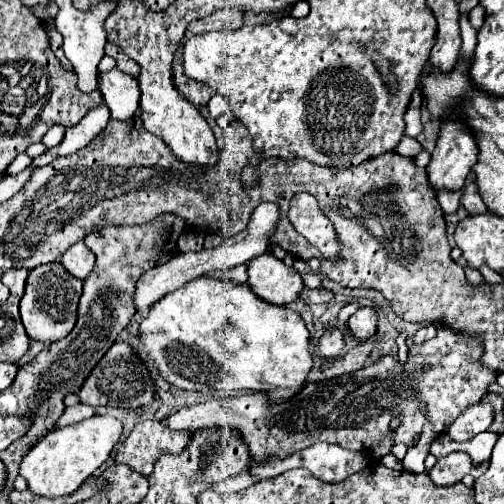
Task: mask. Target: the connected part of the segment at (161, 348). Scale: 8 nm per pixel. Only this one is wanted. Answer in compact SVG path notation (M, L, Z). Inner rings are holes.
M216 277L188 281L184 287L154 303L148 317L140 323L140 339L168 383L186 391L262 391L270 405L286 403L300 393L314 365L308 351L310 333L296 311L258 299L248 285L232 285Z

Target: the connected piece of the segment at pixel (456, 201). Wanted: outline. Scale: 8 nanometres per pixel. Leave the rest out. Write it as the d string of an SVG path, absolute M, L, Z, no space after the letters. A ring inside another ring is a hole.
M438 191L438 203L444 211L444 215L456 213L460 207L460 193L450 193L450 191Z

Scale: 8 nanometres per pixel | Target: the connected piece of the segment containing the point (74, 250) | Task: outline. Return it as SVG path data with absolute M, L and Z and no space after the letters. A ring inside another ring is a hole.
M82 241L74 243L72 247L68 247L68 249L62 253L62 257L60 257L62 267L64 267L70 275L74 275L74 277L78 277L78 279L84 279L84 277L92 271L94 261L96 261L96 257L92 255L92 251L88 251L88 247L86 247Z

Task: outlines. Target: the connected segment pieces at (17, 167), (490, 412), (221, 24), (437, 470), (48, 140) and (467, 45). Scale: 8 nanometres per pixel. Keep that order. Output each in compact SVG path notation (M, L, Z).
M22 153L22 155L18 155L18 157L14 159L12 167L8 167L8 173L10 173L10 175L16 175L16 173L24 171L26 167L30 167L30 163L32 163L32 157L28 157L26 153Z
M480 401L470 405L462 415L456 417L456 421L448 429L448 435L454 441L468 441L478 433L488 431L492 421L494 421L494 407L486 401Z
M232 7L220 9L214 15L202 19L204 31L212 31L212 29L228 29L228 31L234 31L234 29L238 29L242 25L244 25L244 13L240 9L232 9Z
M458 451L446 457L440 457L428 475L436 485L452 485L452 483L458 483L464 475L474 473L474 469L478 467L480 465L474 465L470 455Z
M56 125L56 127L50 127L48 129L48 135L44 135L44 139L42 139L42 143L46 145L46 147L56 147L56 145L60 145L62 143L62 137L64 137L64 127L62 125Z
M460 15L460 29L462 29L462 51L460 51L460 55L464 59L472 59L472 53L476 47L476 29L470 25L468 15Z

